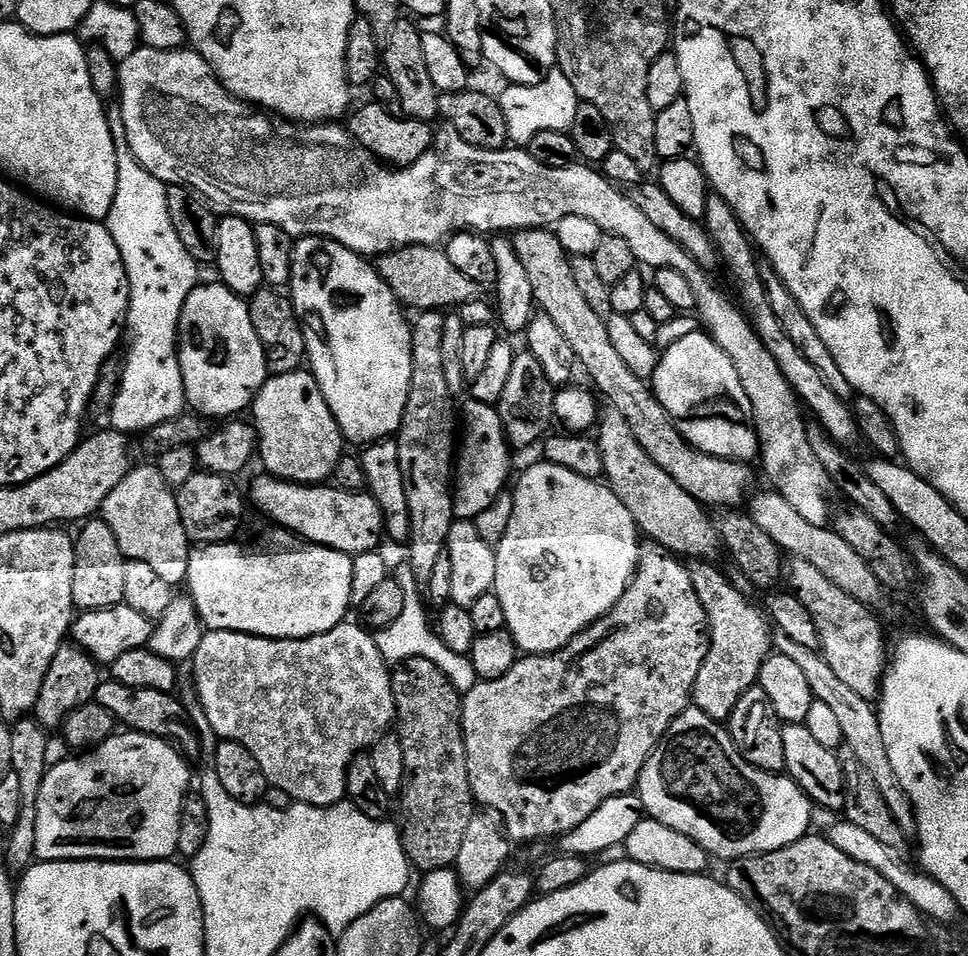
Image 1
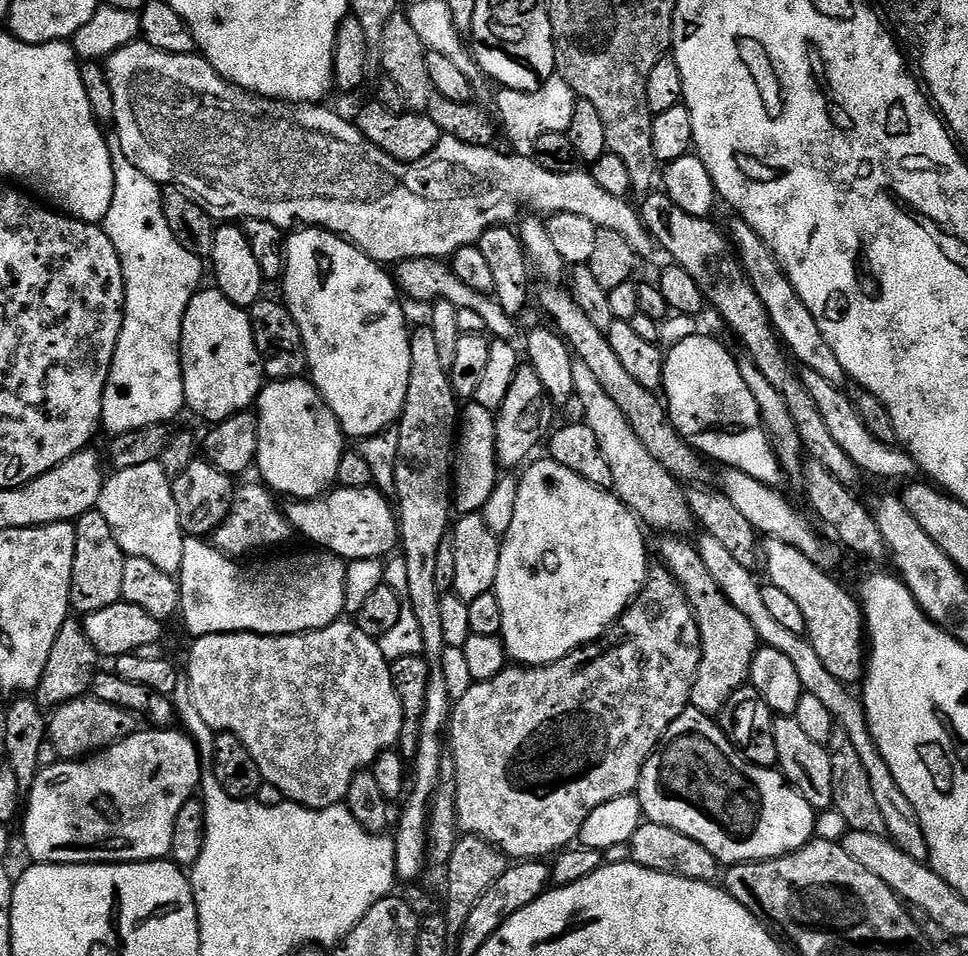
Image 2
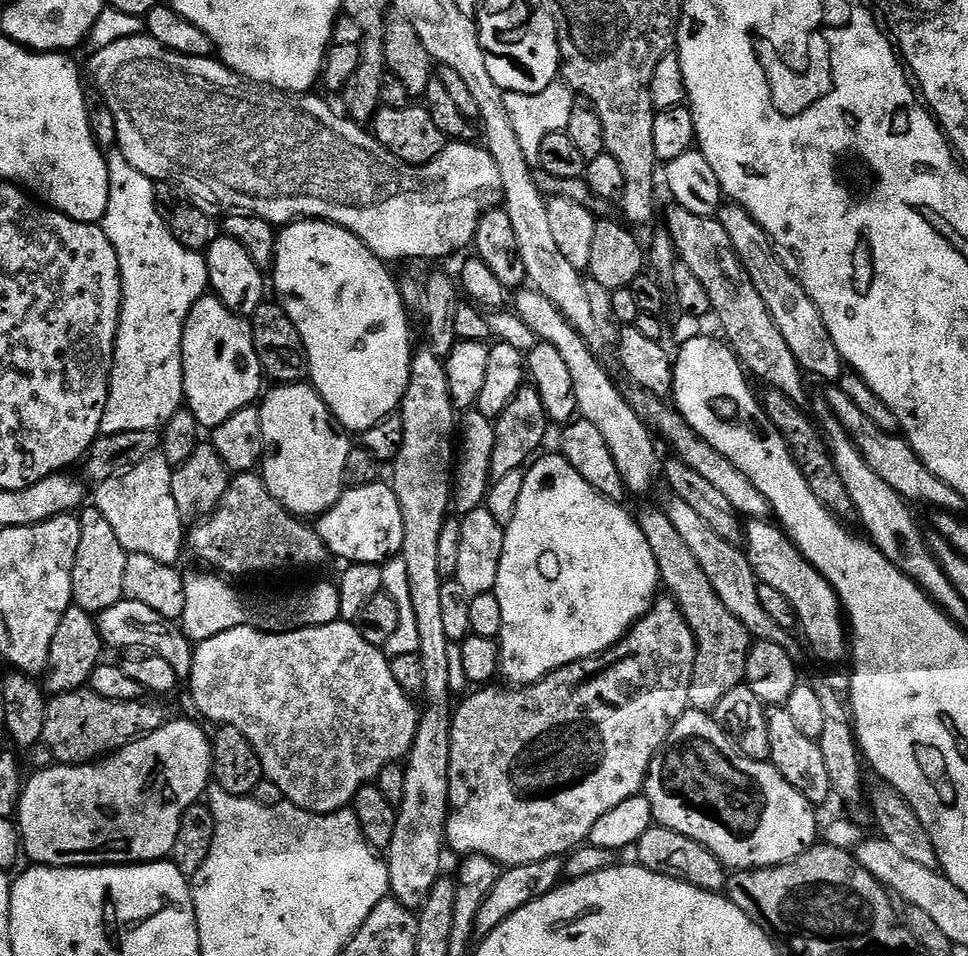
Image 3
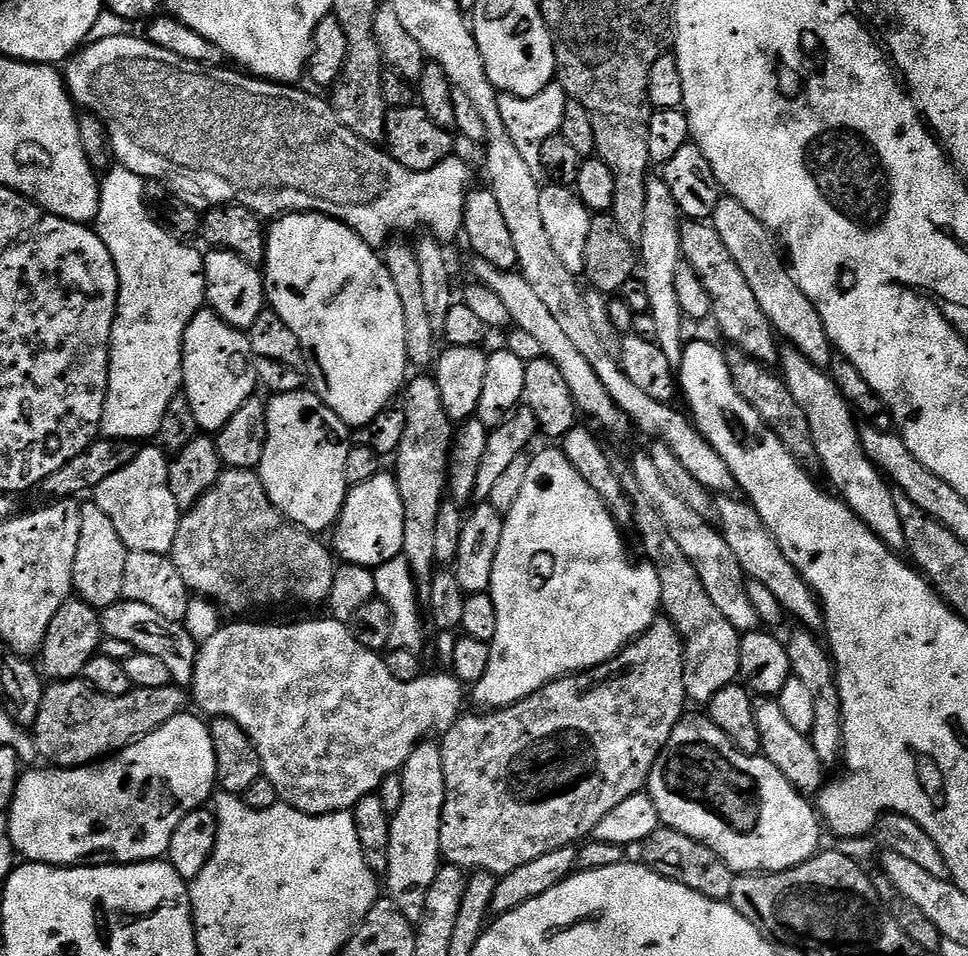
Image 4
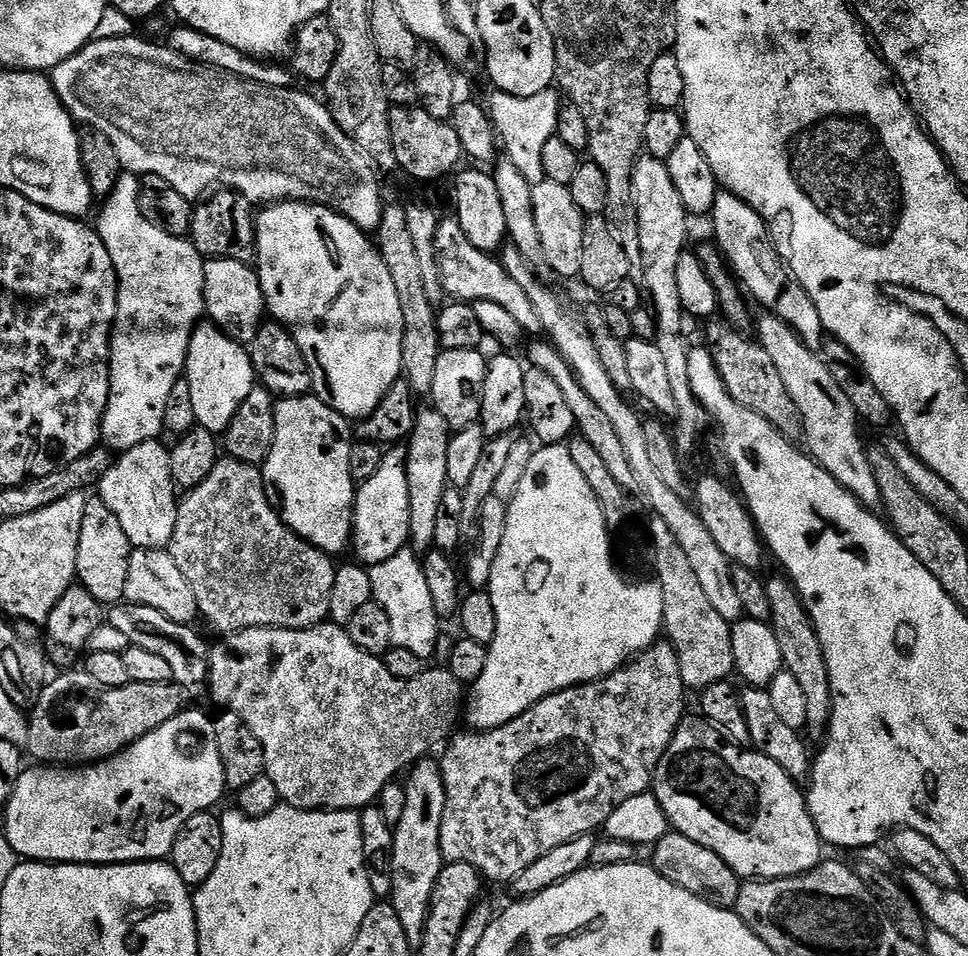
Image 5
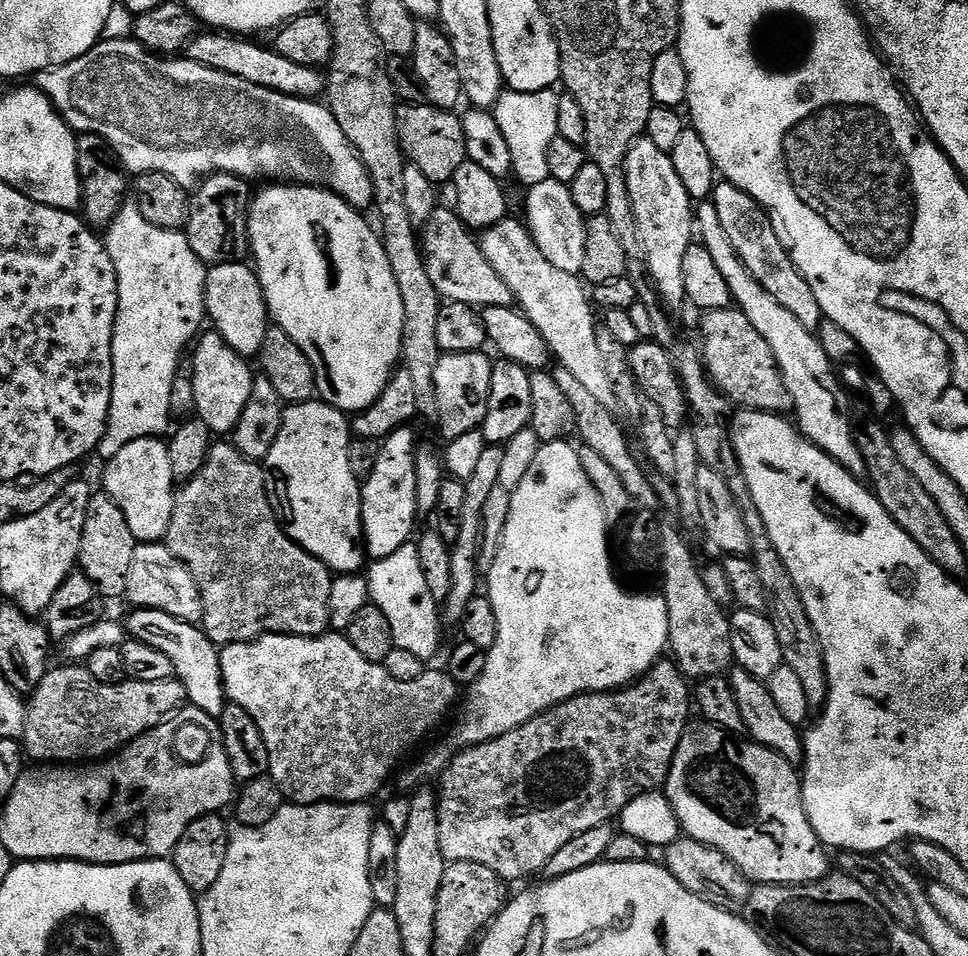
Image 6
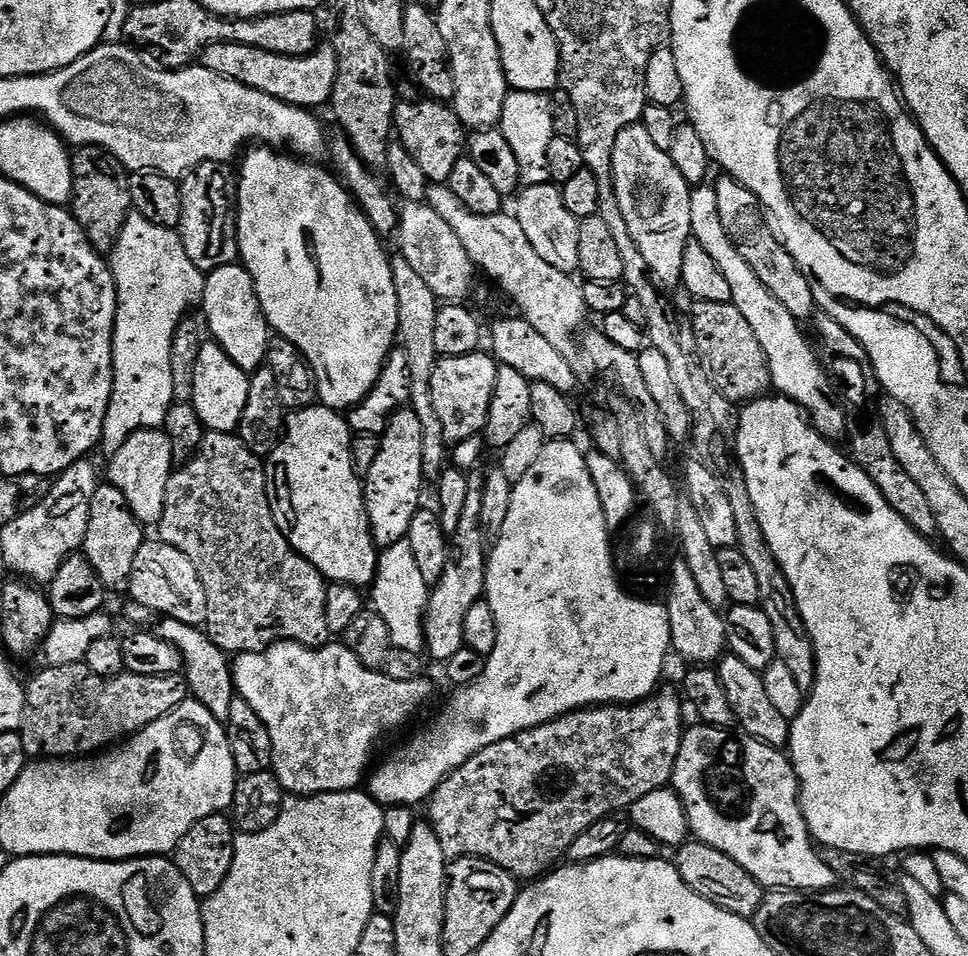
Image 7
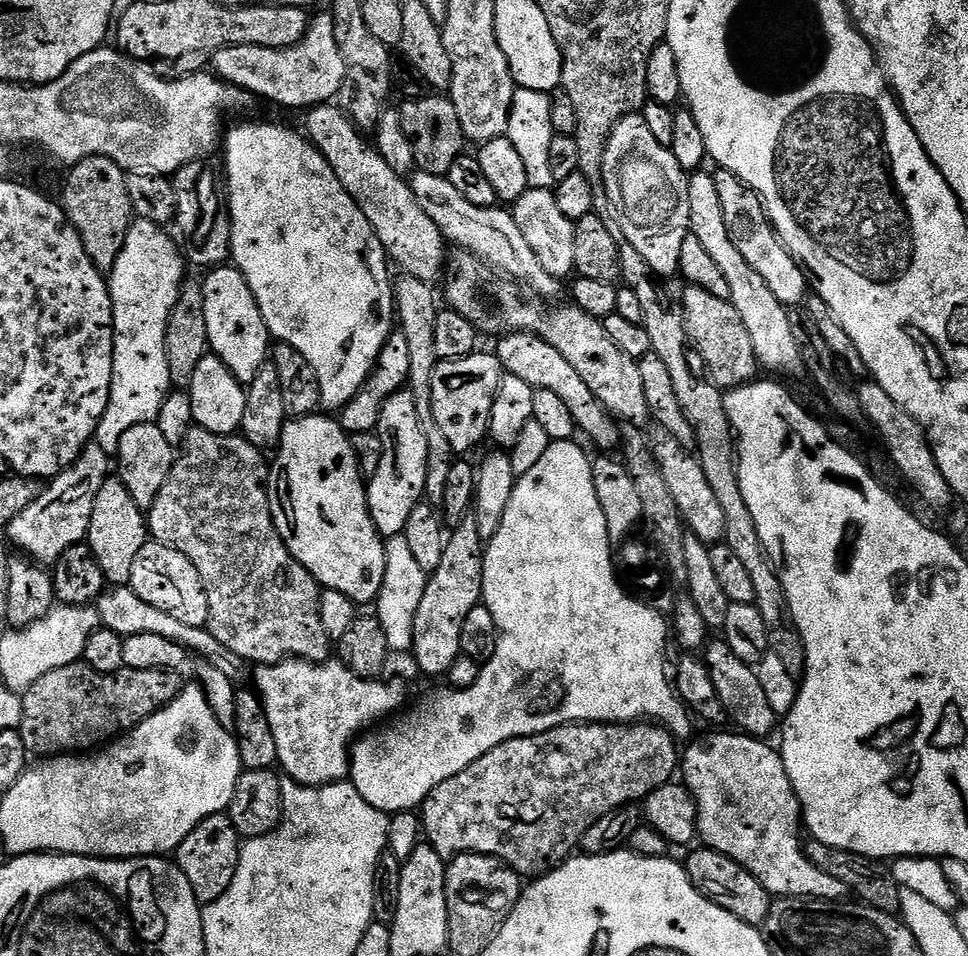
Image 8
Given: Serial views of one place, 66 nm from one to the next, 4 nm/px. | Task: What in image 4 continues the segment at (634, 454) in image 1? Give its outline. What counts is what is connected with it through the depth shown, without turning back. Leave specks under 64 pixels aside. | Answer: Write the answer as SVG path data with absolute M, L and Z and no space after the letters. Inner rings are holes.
M476 258L473 261L472 272L476 275L473 277L490 290L494 290L494 294L498 294L498 298L502 298L508 311L509 321L515 327L526 330L527 333L538 339L548 359L553 360L560 367L562 376L566 378L566 384L570 386L577 409L583 415L585 412L590 419L597 420L606 431L613 432L616 436L626 435L628 428L630 429L628 417L616 405L614 398L610 396L606 386L598 378L598 374L594 372L594 366L582 356L582 350L578 350L578 346L574 346L574 342L570 342L566 330L562 330L562 326L558 326L554 314L550 314L549 307L538 298L538 293L530 286L530 282L526 282L526 278L520 275L519 271L503 272L485 260Z

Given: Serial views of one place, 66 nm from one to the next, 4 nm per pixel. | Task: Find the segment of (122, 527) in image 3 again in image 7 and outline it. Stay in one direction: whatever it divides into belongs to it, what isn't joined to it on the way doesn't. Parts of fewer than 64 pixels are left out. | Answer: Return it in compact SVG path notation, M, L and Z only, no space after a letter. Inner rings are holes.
M151 428L136 432L122 446L111 453L108 464L107 483L112 484L122 494L122 498L128 504L128 509L134 514L134 518L141 525L159 525L162 518L162 510L166 506L166 486L170 482L174 471L174 453L172 443L162 430Z

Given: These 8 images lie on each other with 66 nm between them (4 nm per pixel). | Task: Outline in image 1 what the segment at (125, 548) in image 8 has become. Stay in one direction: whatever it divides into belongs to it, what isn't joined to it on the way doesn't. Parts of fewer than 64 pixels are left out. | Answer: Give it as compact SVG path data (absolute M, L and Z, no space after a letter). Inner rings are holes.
M89 518L79 525L80 533L75 533L74 543L74 598L73 609L80 612L97 612L103 608L113 608L115 604L124 603L125 571L128 560L114 538L114 530L103 518Z

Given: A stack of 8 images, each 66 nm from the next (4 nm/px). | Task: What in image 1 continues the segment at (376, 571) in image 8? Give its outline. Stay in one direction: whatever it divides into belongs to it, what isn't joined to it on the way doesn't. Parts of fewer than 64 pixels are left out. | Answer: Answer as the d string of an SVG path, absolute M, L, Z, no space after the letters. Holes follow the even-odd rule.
M301 370L287 372L277 376L269 375L256 395L250 409L251 419L258 437L258 460L264 463L263 471L269 476L276 476L280 480L289 480L291 484L311 484L320 486L324 480L335 473L341 456L346 452L346 441L340 433L338 422L332 416L330 406L318 386L316 377L311 371Z

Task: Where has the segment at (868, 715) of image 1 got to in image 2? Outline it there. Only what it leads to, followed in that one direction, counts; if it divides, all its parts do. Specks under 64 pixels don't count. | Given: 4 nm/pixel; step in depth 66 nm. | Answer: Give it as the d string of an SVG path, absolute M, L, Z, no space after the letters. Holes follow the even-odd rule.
M701 535L698 540L700 557L702 562L706 562L706 570L714 577L714 582L718 582L718 590L726 594L730 606L735 606L741 614L748 619L750 626L754 626L757 641L763 647L779 650L790 658L790 663L794 665L794 670L798 674L798 682L802 682L805 692L814 694L814 698L820 699L826 705L826 710L836 719L839 729L850 738L854 750L862 758L862 766L866 766L866 778L870 778L870 787L874 790L874 799L878 801L878 806L882 810L882 819L886 822L887 837L892 841L902 854L910 854L910 858L927 861L928 847L926 846L926 834L922 834L922 826L918 822L918 814L914 806L910 806L910 798L902 794L890 766L882 758L879 748L876 747L874 738L868 729L868 719L864 713L864 701L859 695L856 696L849 685L843 684L830 670L826 670L826 665L822 658L818 658L818 650L808 641L807 635L799 636L793 634L791 630L786 630L780 625L762 599L761 581L756 581L756 572L753 569L741 566L738 561L728 553L724 547L712 536Z

